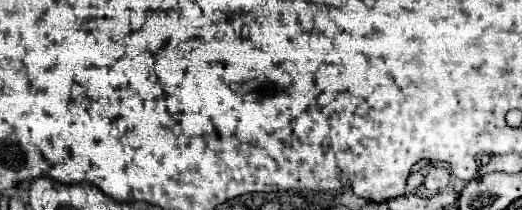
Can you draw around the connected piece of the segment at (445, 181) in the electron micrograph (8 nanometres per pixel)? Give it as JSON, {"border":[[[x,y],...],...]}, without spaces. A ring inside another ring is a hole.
{"border":[[[431,167],[429,173],[425,175],[425,187],[429,193],[437,193],[441,191],[443,187],[449,185],[449,179],[451,179],[451,173],[443,167]]]}

